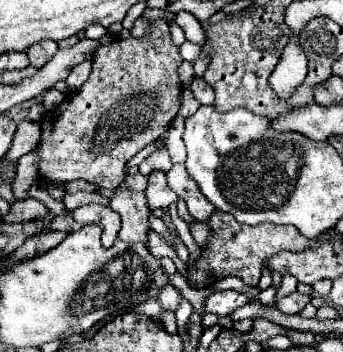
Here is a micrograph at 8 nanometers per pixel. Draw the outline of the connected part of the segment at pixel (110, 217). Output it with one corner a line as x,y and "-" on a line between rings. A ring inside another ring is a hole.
90,203
90,205
84,205
80,209
74,209
72,215
74,215
74,221
76,221
78,227
86,225
86,223
102,225
102,229
104,229
102,245
112,247
112,243
114,243
114,239
118,237
118,231
120,231
120,215
116,211
112,211
106,205

